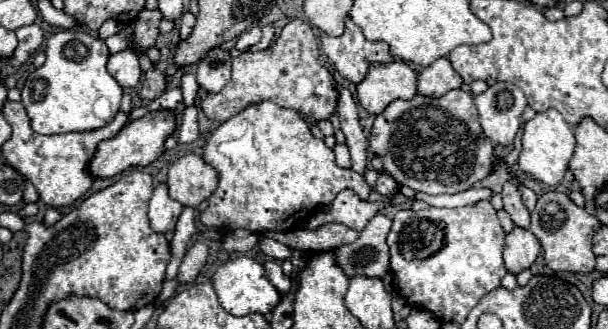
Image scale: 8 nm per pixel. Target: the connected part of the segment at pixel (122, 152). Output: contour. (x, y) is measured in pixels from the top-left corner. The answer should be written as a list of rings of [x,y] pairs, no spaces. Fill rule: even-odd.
[[[151,111],[149,115],[125,125],[121,133],[117,133],[117,137],[101,141],[101,145],[97,145],[93,159],[89,161],[89,173],[93,177],[115,177],[127,171],[129,167],[151,165],[163,153],[165,149],[163,143],[173,131],[175,131],[175,117],[171,111]]]

